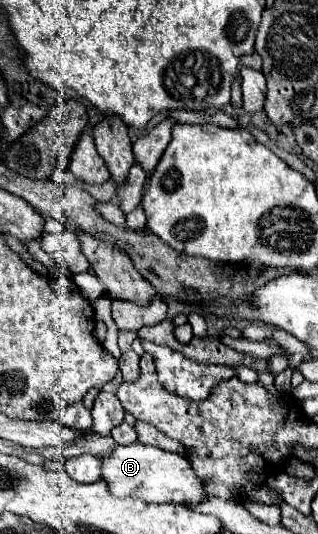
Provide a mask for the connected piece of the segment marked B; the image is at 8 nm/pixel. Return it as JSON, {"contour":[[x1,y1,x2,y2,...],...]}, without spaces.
{"contour":[[133,442,127,446,115,446,109,454,101,456,101,480,107,482,107,488,113,496,119,498,139,498,145,502,175,502,175,504,197,504,207,498,201,488,201,480,195,476,189,460,177,452,165,452,155,446,145,446,141,442]]}

